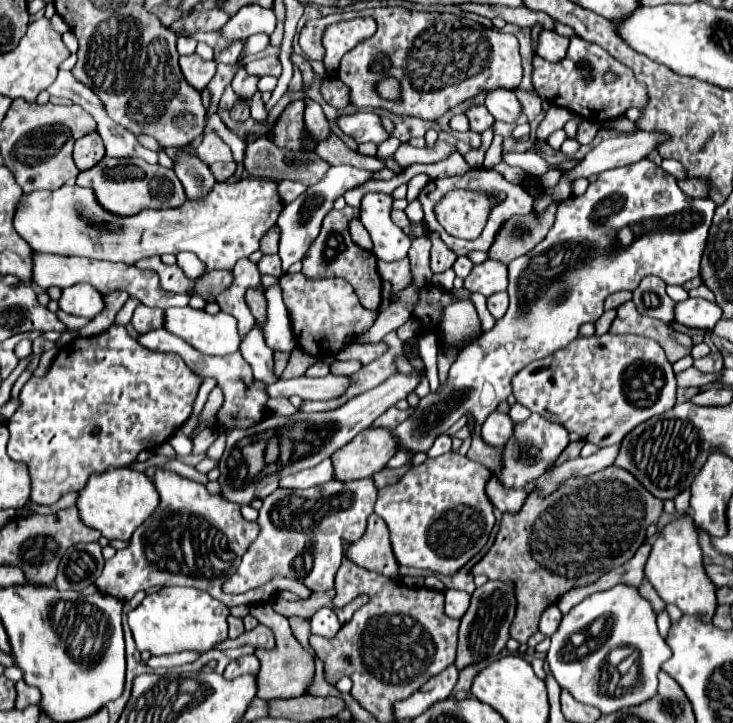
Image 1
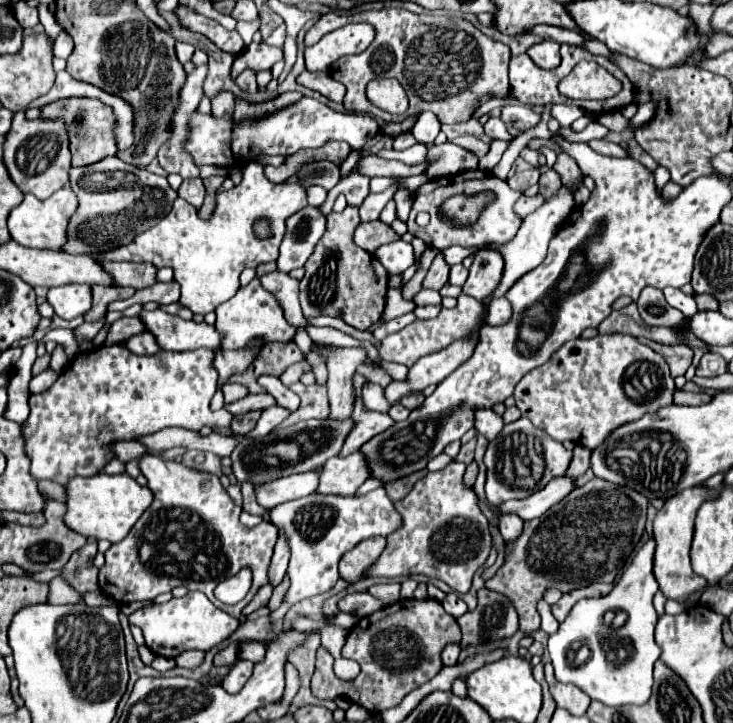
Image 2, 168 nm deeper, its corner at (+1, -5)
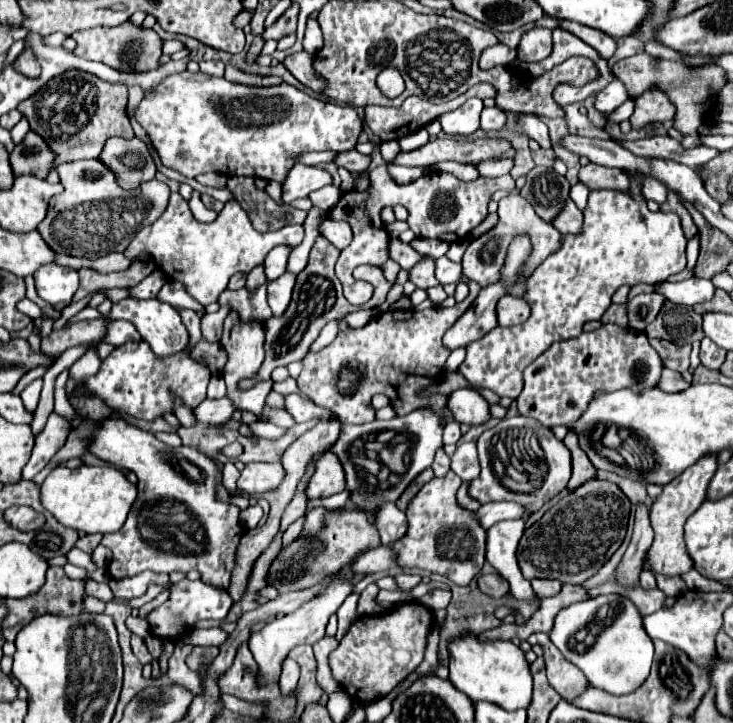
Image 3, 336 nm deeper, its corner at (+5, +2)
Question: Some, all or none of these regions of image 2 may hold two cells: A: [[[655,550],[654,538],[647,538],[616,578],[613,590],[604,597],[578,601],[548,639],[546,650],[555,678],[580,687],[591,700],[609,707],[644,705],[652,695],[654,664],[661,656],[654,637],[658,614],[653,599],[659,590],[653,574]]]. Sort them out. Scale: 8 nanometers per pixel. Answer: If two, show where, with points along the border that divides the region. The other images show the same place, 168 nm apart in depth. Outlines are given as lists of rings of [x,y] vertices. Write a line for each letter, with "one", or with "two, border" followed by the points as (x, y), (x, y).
A: one

